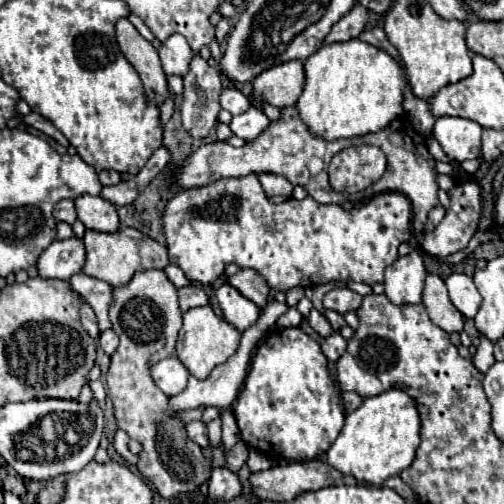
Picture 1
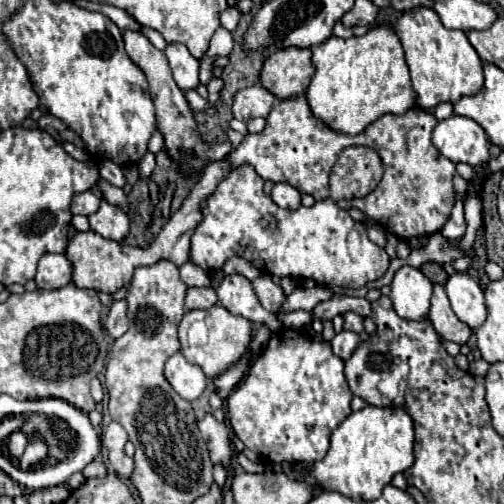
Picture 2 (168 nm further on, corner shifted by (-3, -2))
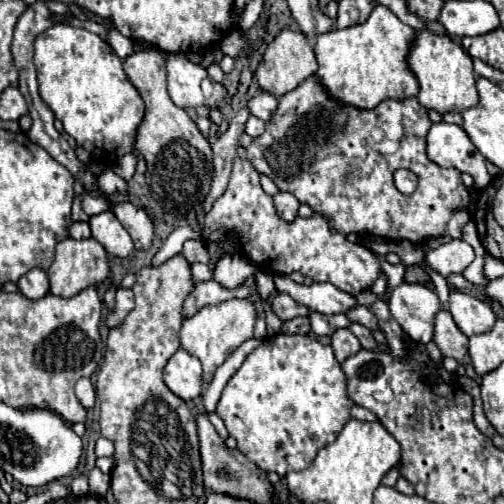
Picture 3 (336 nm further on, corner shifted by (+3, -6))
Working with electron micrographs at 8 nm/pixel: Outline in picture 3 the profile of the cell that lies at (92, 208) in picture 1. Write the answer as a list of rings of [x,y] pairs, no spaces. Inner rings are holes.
[[[101,212],[89,218],[93,238],[111,254],[125,258],[133,252],[133,242],[129,232],[121,226],[121,222],[113,216],[113,212]]]

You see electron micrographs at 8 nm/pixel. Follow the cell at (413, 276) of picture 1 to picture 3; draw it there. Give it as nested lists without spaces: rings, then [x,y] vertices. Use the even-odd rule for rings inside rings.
[[[403,282],[393,288],[389,298],[391,316],[401,328],[417,342],[431,342],[433,338],[433,316],[439,312],[441,302],[437,294],[423,284]]]

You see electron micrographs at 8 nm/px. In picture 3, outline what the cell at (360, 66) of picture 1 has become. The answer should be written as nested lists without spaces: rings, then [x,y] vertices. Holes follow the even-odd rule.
[[[377,4],[367,22],[317,36],[313,50],[319,62],[319,84],[331,98],[359,110],[373,110],[383,100],[413,98],[419,88],[405,64],[413,38],[413,28],[403,24],[387,6]]]

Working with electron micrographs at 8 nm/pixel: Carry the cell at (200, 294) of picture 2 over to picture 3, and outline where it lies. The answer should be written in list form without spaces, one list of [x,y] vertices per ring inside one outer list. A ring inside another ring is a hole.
[[[207,280],[207,282],[197,284],[191,290],[191,294],[185,298],[185,302],[183,302],[183,316],[189,318],[197,310],[201,310],[203,306],[221,304],[221,302],[231,300],[231,298],[247,298],[247,296],[249,296],[247,284],[243,284],[241,288],[235,288],[235,290],[227,290],[227,288],[221,288],[215,280]]]

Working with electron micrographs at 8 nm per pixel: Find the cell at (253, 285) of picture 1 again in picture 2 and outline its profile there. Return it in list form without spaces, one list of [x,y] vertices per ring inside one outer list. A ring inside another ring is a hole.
[[[263,274],[257,280],[253,280],[253,288],[255,288],[255,292],[257,292],[265,310],[279,312],[279,308],[283,306],[283,300],[285,300],[285,292],[279,284],[275,284],[271,280],[269,274]]]

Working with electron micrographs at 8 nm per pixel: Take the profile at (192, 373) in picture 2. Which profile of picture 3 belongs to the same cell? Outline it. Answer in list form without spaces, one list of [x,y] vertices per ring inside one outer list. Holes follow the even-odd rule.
[[[183,348],[169,358],[163,376],[167,388],[185,402],[201,394],[201,362]]]

